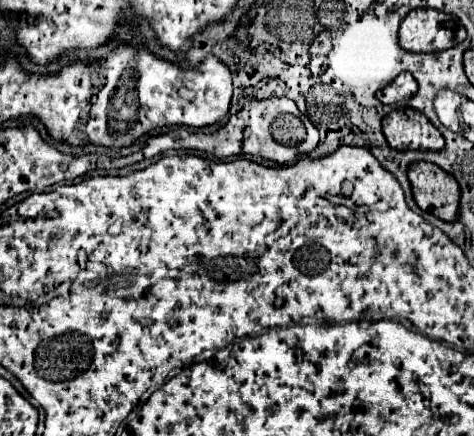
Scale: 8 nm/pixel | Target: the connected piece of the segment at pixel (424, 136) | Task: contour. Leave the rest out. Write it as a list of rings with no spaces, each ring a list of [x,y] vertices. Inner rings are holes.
[[[413,108],[393,110],[383,120],[383,134],[395,150],[443,150],[445,140],[441,132]]]

